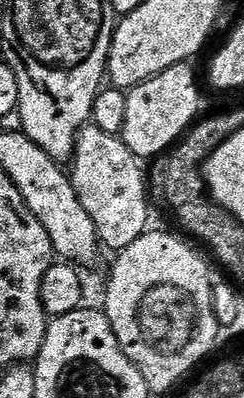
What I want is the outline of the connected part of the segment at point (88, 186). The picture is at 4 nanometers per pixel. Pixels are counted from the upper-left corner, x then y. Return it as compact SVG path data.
M87 125L78 132L73 163L74 168L71 166L68 171L70 180L76 189L76 197L80 197L80 205L84 205L88 217L92 217L92 225L96 225L99 240L105 246L107 243L111 252L123 251L151 226L148 175L143 160L134 155L119 136L109 135L104 133L104 129Z

